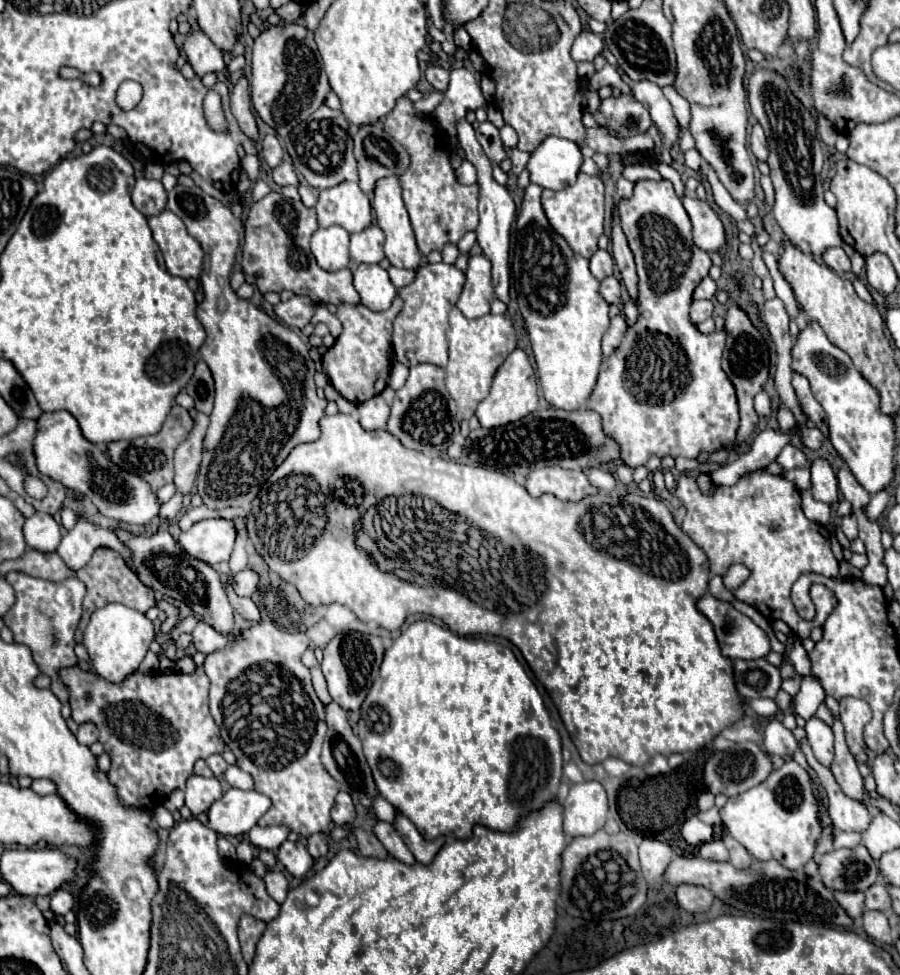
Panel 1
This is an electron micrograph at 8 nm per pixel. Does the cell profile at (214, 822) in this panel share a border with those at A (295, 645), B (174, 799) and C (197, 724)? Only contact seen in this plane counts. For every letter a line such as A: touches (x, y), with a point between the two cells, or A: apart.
A: touches (270, 801)
B: apart
C: apart

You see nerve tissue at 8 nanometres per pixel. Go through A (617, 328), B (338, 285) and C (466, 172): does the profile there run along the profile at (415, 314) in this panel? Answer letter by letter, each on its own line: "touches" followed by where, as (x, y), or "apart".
A: apart
B: apart
C: apart

